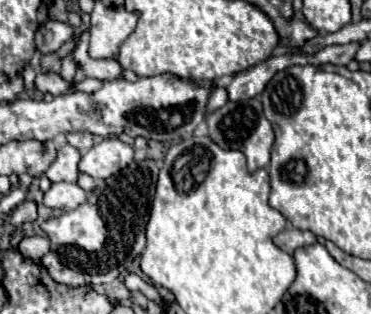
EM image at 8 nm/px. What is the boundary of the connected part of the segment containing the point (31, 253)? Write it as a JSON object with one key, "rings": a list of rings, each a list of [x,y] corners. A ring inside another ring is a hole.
{"rings":[[[27,236],[19,244],[19,250],[23,250],[23,254],[27,254],[29,258],[39,260],[43,254],[49,252],[49,246],[50,242],[45,236]]]}

